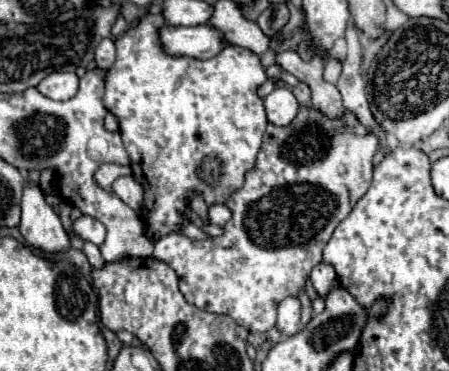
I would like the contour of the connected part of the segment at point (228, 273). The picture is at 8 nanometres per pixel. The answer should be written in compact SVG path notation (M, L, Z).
M300 106L298 116L291 125L278 127L268 124L256 166L246 172L246 184L242 190L232 194L226 202L232 210L232 220L224 226L224 234L210 240L190 240L184 234L168 234L156 242L152 258L166 262L178 274L180 292L192 306L206 312L228 314L250 332L266 332L276 324L278 304L284 298L298 296L298 292L304 290L304 280L322 260L322 250L330 240L330 234L338 222L350 214L358 198L362 198L362 194L370 188L374 170L372 158L378 150L378 136L372 130L366 130L354 114L346 112L342 118L326 118L312 106Z

